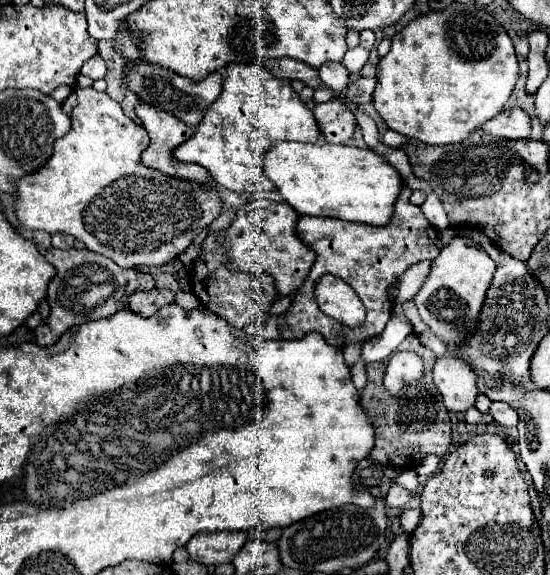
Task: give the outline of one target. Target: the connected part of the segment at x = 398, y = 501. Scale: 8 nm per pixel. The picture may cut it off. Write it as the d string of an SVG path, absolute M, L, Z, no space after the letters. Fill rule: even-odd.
M392 482L390 490L388 490L388 496L386 496L386 506L404 508L408 502L410 502L410 494L402 486L398 486L396 482Z

